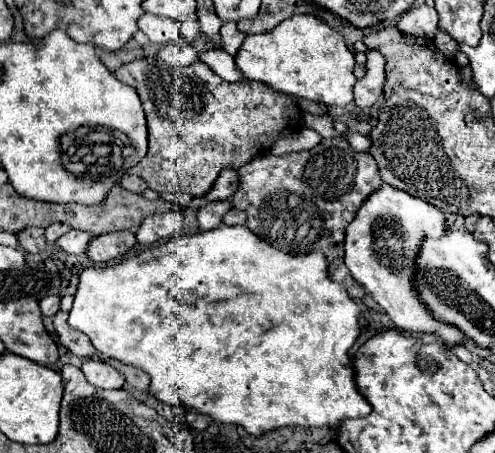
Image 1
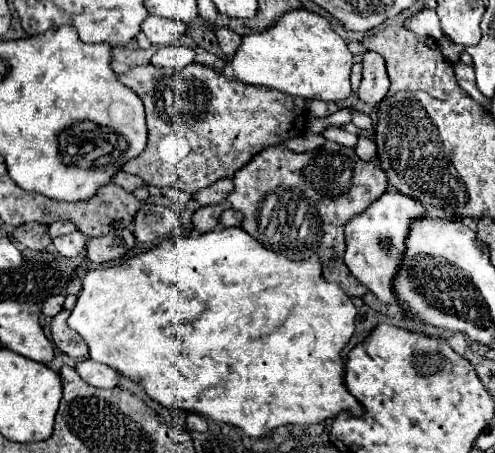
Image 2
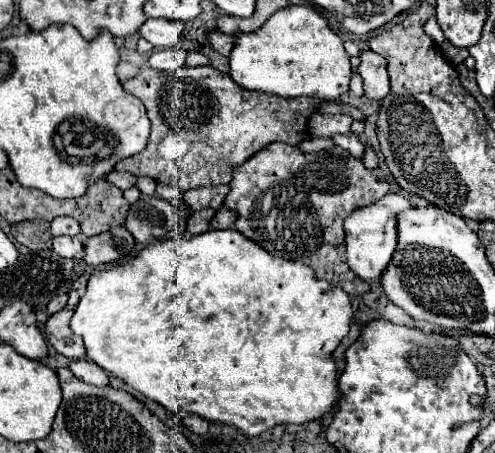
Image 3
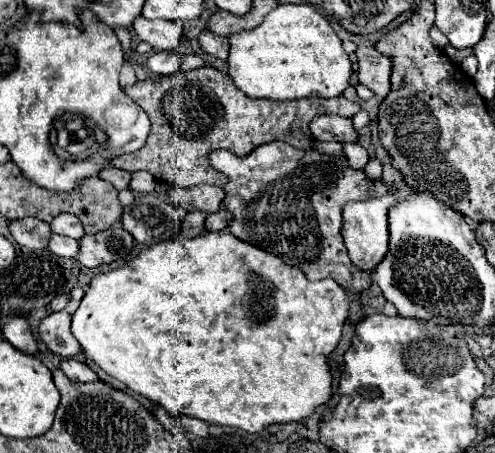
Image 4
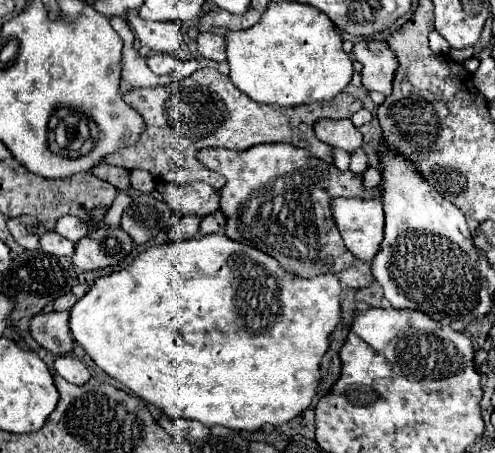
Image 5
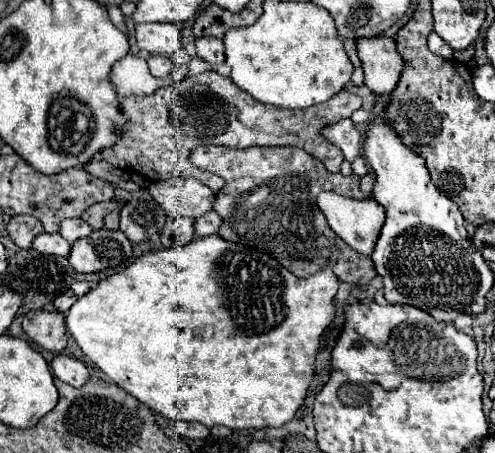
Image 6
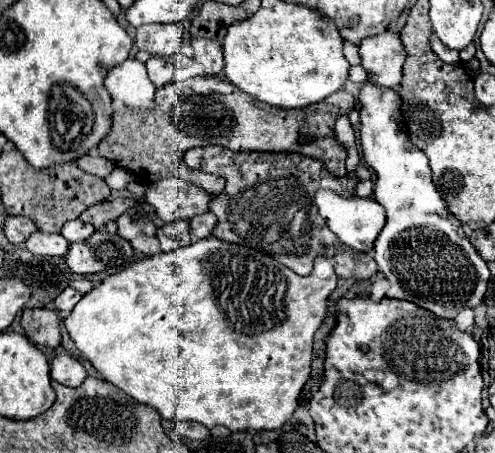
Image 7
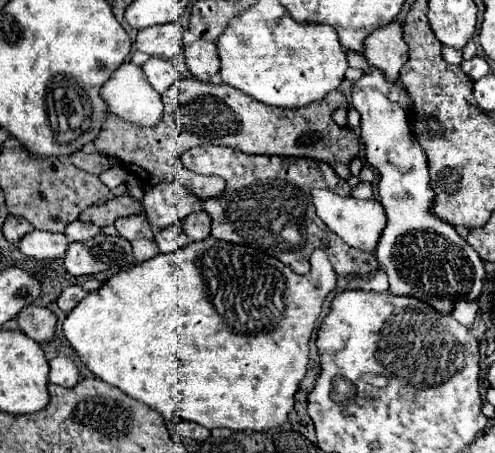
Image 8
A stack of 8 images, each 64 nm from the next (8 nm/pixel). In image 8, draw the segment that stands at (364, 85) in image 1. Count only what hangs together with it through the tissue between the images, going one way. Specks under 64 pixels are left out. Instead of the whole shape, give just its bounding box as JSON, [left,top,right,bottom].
[364,20,408,80]

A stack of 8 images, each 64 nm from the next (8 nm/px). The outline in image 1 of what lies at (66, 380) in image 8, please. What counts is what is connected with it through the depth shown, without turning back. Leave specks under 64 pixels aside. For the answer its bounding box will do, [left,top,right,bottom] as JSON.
[80,360,124,388]

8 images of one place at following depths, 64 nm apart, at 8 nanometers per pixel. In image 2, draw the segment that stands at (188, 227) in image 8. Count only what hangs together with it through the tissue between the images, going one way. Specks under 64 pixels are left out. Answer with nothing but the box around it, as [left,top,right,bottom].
[220,208,242,228]

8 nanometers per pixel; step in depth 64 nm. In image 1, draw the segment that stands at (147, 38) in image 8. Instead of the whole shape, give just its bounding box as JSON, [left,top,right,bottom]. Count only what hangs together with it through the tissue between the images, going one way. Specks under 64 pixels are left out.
[138,14,180,46]

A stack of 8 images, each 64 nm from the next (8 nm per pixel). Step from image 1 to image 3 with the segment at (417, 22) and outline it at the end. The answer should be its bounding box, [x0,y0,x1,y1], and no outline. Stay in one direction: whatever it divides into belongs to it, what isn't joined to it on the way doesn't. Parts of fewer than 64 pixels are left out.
[424,18,444,44]

